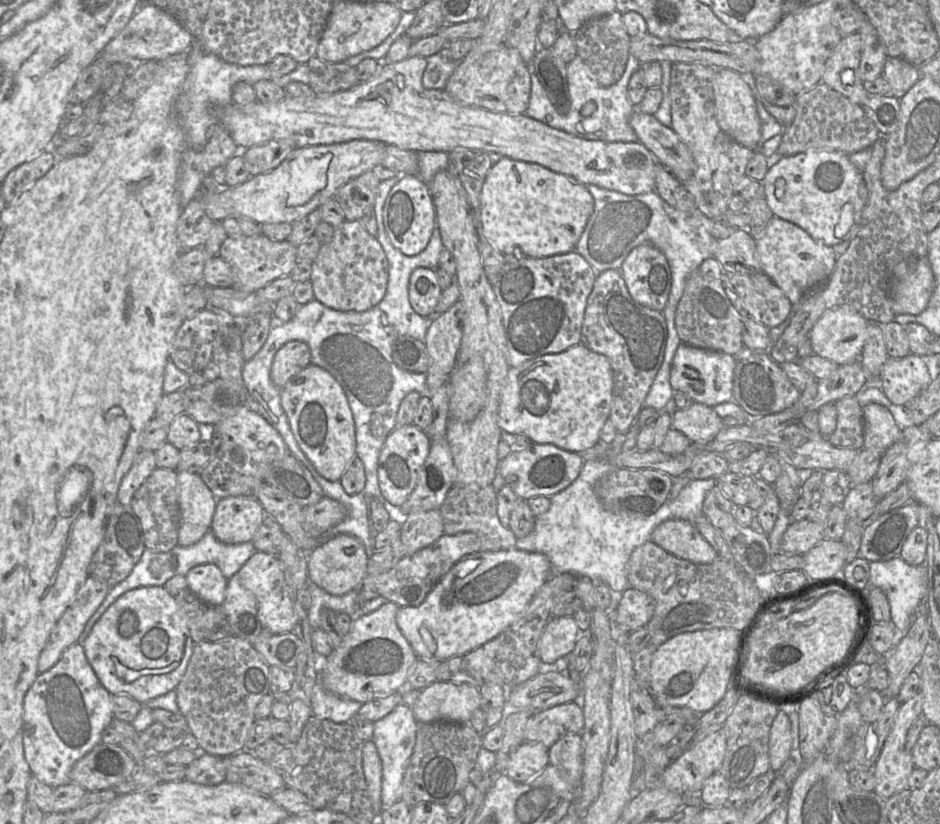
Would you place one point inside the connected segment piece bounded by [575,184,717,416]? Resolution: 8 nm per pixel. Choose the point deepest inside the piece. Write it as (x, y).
(619, 223)

